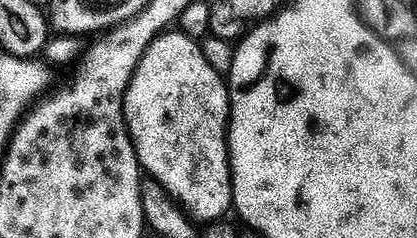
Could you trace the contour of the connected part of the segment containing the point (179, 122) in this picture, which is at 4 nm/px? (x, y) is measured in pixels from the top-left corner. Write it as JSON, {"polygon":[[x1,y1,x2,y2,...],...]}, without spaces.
{"polygon":[[178,30,168,31,143,56,123,100,127,132,135,143,142,171,170,194,196,222,219,222,233,208,231,195,231,93,226,79,205,58,202,47]]}

